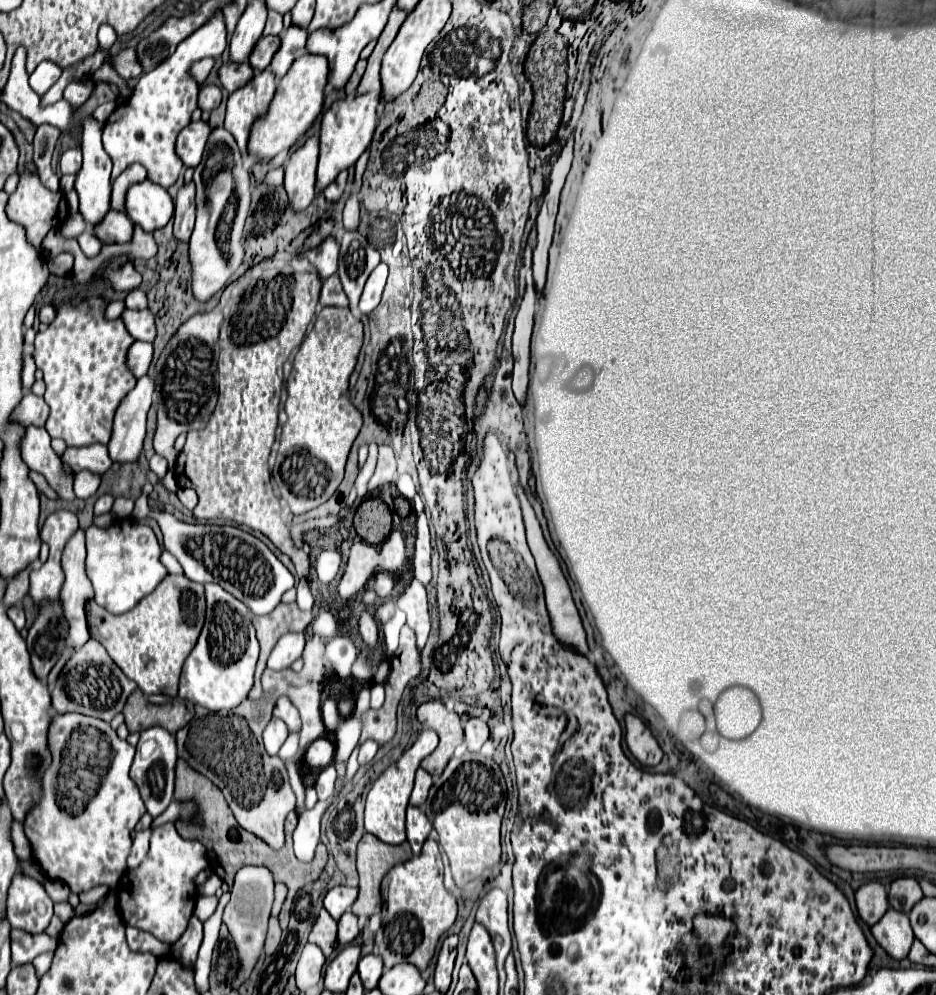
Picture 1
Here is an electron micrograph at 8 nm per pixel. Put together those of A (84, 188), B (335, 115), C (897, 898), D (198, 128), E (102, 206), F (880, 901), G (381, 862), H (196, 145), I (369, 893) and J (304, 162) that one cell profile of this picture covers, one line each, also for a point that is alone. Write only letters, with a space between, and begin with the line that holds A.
A E
B
C
D H
F
G I
J

